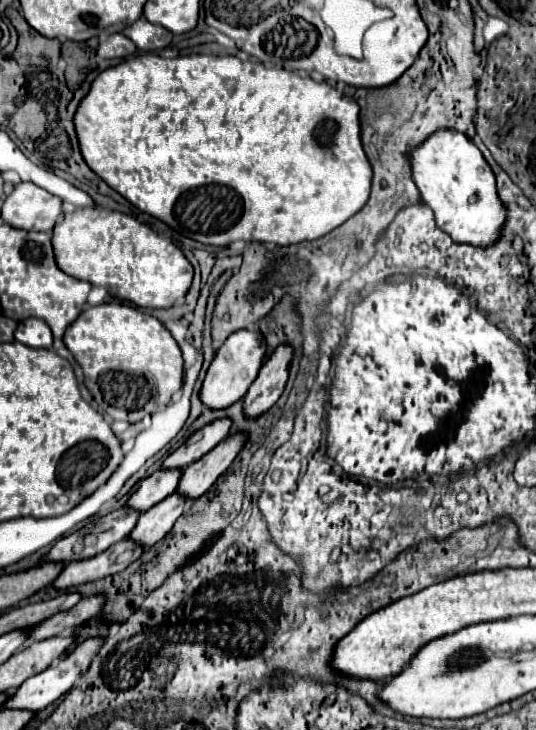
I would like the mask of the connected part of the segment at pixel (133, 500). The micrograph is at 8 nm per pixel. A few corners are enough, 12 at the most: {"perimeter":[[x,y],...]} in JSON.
{"perimeter":[[157,470],[125,508],[147,512],[175,492],[181,470]]}

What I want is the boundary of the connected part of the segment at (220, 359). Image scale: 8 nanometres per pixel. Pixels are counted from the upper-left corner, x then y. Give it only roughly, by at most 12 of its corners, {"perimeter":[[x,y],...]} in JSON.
{"perimeter":[[239,330],[217,350],[199,394],[225,410],[247,394],[263,364],[259,330]]}

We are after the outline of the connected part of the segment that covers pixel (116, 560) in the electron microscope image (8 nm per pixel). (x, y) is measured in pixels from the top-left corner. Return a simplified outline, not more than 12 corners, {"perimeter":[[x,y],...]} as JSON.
{"perimeter":[[129,540],[67,564],[53,580],[67,590],[123,572],[141,556]]}

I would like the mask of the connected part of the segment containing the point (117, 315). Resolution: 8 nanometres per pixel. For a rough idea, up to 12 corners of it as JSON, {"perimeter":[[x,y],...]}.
{"perimeter":[[125,302],[63,336],[99,410],[139,422],[183,382],[181,348]]}

